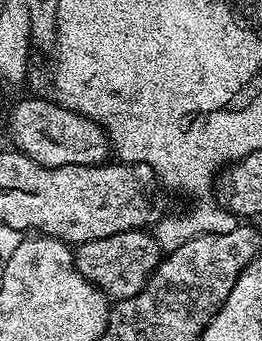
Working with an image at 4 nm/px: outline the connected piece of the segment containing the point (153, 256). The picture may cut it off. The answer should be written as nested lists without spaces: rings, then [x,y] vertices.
[[[127,229],[106,239],[87,241],[75,246],[76,270],[91,285],[104,292],[113,302],[125,301],[144,289],[155,269],[160,266],[162,250],[155,236],[144,229]]]

